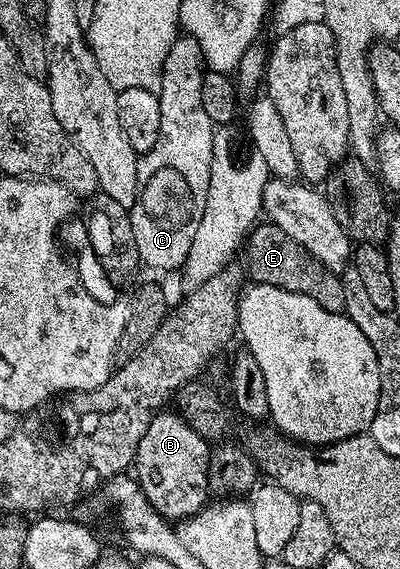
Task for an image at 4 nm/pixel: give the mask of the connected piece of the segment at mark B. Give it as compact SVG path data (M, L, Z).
M161 411L154 415L147 431L143 431L143 439L139 439L135 458L135 476L137 485L147 497L147 503L151 503L151 507L160 517L170 523L176 523L204 509L210 500L211 445L181 418L180 413L165 412Z

